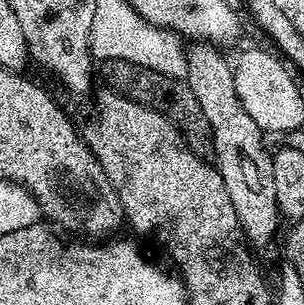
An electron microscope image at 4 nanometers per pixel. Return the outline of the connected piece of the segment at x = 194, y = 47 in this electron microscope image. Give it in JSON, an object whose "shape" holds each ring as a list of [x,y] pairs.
{"shape":[[[207,43],[192,44],[186,52],[188,73],[185,80],[193,95],[197,95],[197,103],[201,103],[205,119],[209,119],[215,148],[213,164],[225,183],[225,191],[229,191],[233,211],[237,211],[237,219],[248,246],[256,250],[263,249],[274,237],[278,225],[281,225],[279,212],[275,208],[277,191],[273,191],[272,150],[267,150],[267,145],[263,142],[263,130],[257,127],[257,123],[253,123],[253,119],[241,107],[241,101],[237,99],[232,62],[226,61],[219,54],[222,52],[218,48]]]}

